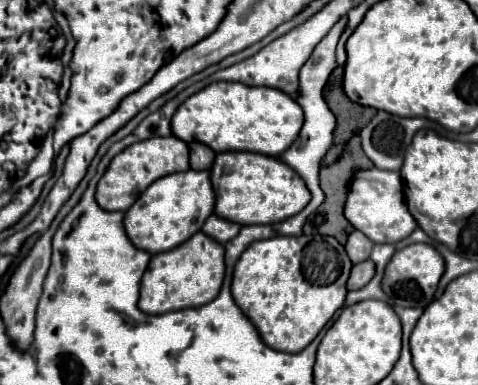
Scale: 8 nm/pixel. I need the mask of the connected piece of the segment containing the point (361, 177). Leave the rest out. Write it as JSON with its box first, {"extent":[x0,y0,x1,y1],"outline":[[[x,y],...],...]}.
{"extent":[344,167,416,243],"outline":[[[376,167],[354,173],[344,215],[356,229],[360,229],[374,243],[398,243],[416,229],[416,221],[412,219],[406,207],[402,177],[396,171],[384,171]]]}

